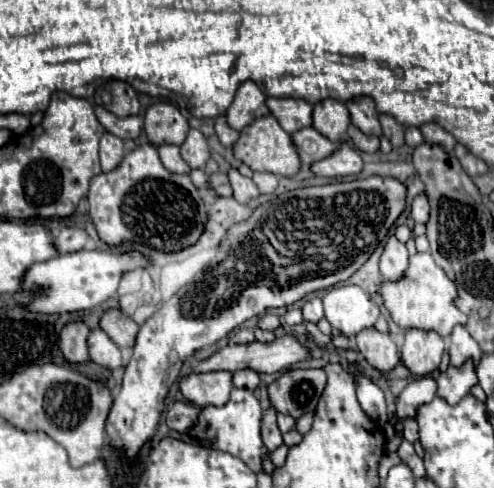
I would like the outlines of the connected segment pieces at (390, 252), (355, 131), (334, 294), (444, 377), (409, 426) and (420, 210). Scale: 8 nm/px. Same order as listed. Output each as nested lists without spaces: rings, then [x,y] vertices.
[[[394,235],[388,239],[380,257],[380,273],[384,281],[400,281],[408,269],[408,251]]]
[[[350,125],[348,127],[348,137],[352,139],[352,143],[364,151],[364,153],[376,153],[380,149],[380,139],[378,137],[372,137],[372,135],[364,135],[358,127]]]
[[[358,285],[332,287],[324,295],[324,313],[332,327],[344,335],[356,335],[366,327],[372,327],[380,317],[380,309]]]
[[[466,363],[462,367],[448,367],[448,371],[436,375],[436,397],[442,397],[444,401],[448,401],[450,405],[456,405],[464,395],[468,395],[470,387],[478,383],[476,371],[472,363]]]
[[[406,419],[406,421],[402,421],[402,423],[404,423],[404,431],[402,431],[404,439],[406,439],[406,441],[410,441],[410,443],[416,443],[416,441],[420,439],[418,425],[416,425],[412,419]]]
[[[418,195],[418,197],[412,201],[412,213],[410,213],[410,217],[412,217],[416,223],[426,223],[426,221],[428,221],[428,215],[430,215],[428,197],[426,197],[426,195]]]

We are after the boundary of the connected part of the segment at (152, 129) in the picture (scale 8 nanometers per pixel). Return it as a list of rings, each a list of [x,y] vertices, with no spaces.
[[[154,103],[144,113],[144,131],[152,145],[182,145],[188,129],[186,117],[172,103]]]

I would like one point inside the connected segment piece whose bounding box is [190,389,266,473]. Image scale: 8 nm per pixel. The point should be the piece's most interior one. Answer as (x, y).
(235, 427)

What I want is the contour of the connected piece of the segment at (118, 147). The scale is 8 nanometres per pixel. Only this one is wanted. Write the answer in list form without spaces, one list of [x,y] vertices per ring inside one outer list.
[[[104,133],[100,139],[100,165],[102,171],[108,173],[112,169],[116,169],[116,165],[120,165],[124,157],[124,147],[122,147],[122,139],[118,139],[112,133]]]

